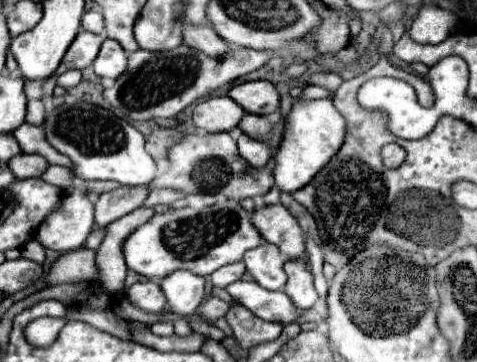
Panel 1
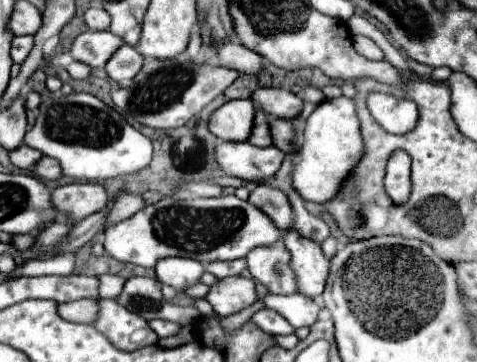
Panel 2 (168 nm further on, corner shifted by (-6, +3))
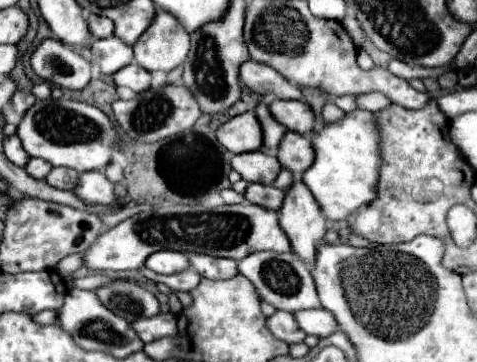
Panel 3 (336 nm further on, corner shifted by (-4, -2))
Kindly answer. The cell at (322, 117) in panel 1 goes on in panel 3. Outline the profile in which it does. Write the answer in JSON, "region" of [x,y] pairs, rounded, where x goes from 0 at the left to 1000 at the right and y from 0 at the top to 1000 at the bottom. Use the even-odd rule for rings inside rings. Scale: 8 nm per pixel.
{"region":[[[736,307],[719,334],[686,340],[656,390],[660,450],[635,478],[635,506],[648,517],[686,605],[719,610],[753,572],[790,550],[790,500],[799,467],[799,362],[778,307]]]}

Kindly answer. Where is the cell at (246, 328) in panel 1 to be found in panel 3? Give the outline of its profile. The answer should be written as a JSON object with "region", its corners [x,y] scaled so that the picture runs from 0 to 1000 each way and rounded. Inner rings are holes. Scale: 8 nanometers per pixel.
{"region":[[[581,859],[577,870],[568,870],[560,881],[560,903],[581,936],[589,936],[589,942],[597,942],[606,953],[631,948],[644,931],[644,920],[623,898],[618,876],[610,865],[602,865],[602,859]]]}

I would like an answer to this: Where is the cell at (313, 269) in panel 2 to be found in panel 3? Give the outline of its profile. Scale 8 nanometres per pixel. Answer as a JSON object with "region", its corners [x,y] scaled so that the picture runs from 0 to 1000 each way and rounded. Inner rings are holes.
{"region":[[[623,494],[602,528],[585,588],[585,622],[602,644],[614,699],[656,732],[665,671],[681,649],[681,594],[639,506]]]}

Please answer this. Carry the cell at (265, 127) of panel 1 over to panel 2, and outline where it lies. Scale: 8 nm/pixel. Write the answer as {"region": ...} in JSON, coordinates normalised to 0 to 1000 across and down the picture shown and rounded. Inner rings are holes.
{"region":[[[568,326],[564,359],[572,376],[572,403],[581,403],[593,420],[623,414],[623,376],[614,365],[614,337],[593,326]],[[618,403],[618,409],[614,409]]]}

